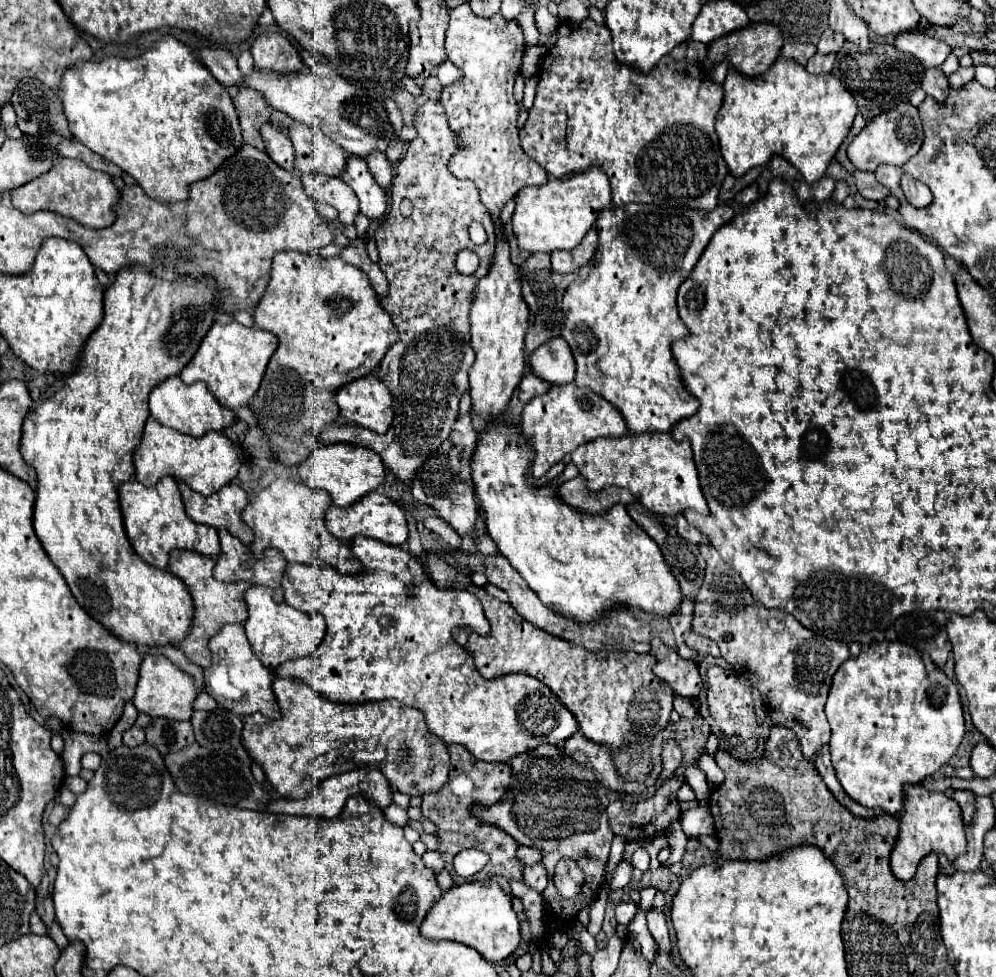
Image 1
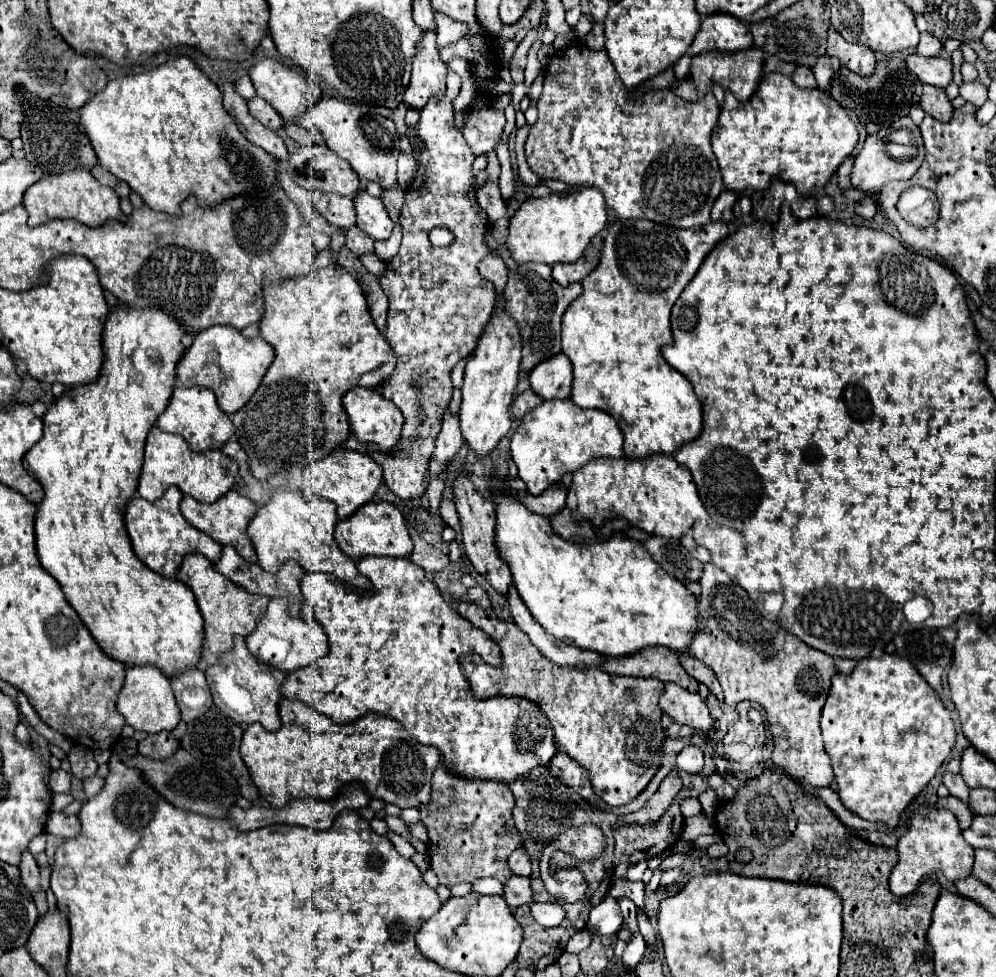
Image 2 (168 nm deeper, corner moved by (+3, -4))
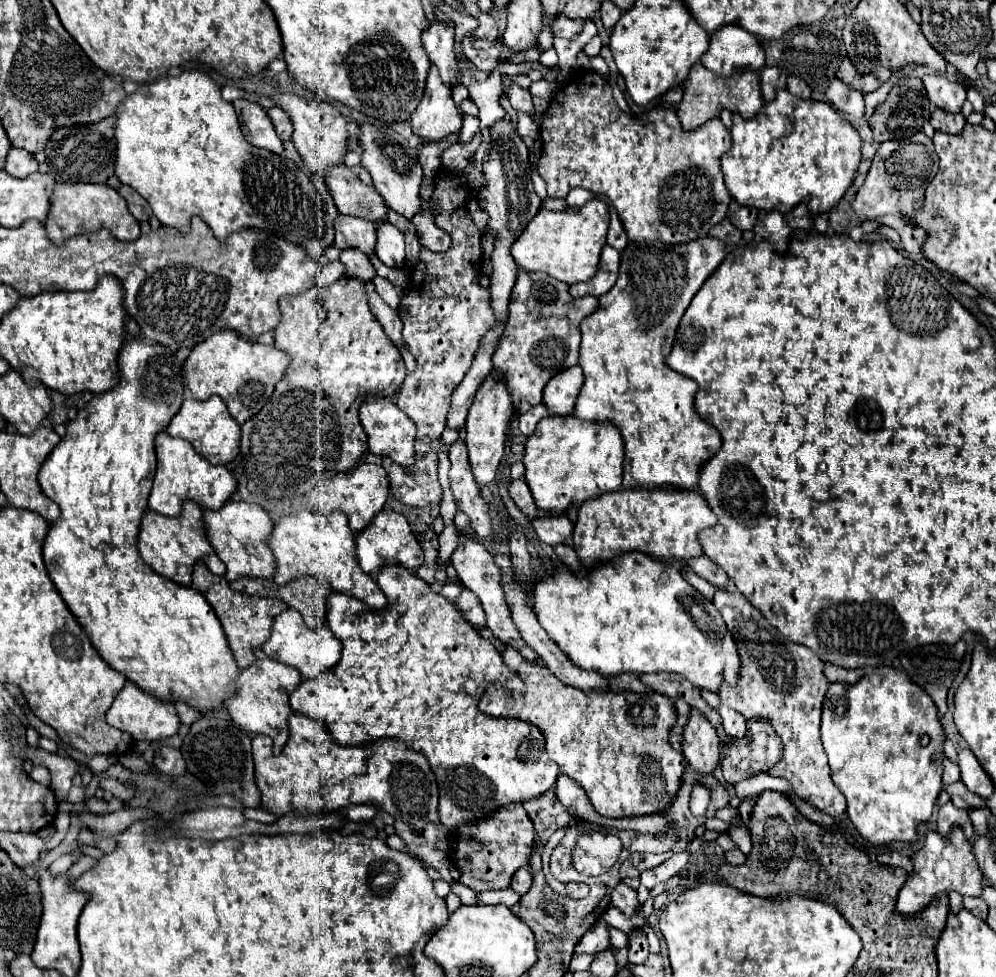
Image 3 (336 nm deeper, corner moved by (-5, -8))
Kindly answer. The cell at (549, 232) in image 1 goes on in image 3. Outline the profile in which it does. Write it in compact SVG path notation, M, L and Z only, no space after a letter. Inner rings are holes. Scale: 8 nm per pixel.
M592 199L584 207L568 207L564 211L540 209L528 223L524 233L512 245L512 257L524 271L542 271L572 285L586 281L596 273L600 251L606 245L608 233L608 209L606 203Z

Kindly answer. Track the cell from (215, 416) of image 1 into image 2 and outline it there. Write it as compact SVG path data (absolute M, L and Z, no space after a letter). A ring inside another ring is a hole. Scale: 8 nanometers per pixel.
M182 385L174 387L172 399L166 411L158 417L156 425L166 433L176 433L184 437L190 449L196 453L204 453L210 449L222 449L222 445L226 445L228 439L234 435L232 419L224 411L220 411L214 393L206 387L182 387Z

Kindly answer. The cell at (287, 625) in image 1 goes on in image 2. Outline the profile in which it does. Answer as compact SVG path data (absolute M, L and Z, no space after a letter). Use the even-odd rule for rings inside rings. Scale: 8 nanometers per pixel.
M276 597L268 603L264 617L258 621L258 627L246 637L246 645L258 661L264 661L266 665L272 665L282 671L294 671L306 667L328 653L328 637L322 625L314 619L306 621L306 619L290 617L288 599L284 597Z

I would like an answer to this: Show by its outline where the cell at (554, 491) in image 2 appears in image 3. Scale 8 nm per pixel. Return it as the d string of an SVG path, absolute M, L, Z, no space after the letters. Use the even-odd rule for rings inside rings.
M524 479L512 481L510 487L508 487L508 491L510 491L510 497L512 497L512 501L516 503L516 507L518 507L528 519L538 519L538 517L548 517L548 515L550 515L548 511L540 511L540 509L536 507L536 503L534 503L534 499L532 499L532 495L530 495L530 491L528 491Z

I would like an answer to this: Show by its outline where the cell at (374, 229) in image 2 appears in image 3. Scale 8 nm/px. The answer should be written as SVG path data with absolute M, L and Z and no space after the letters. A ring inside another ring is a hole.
M380 221L376 225L376 255L388 267L404 265L404 233L398 231L392 223Z

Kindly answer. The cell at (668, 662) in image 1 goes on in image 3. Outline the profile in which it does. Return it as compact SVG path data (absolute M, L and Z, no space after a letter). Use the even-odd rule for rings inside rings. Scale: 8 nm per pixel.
M690 711L682 731L682 753L698 773L714 773L720 759L720 739L716 727L700 711Z

